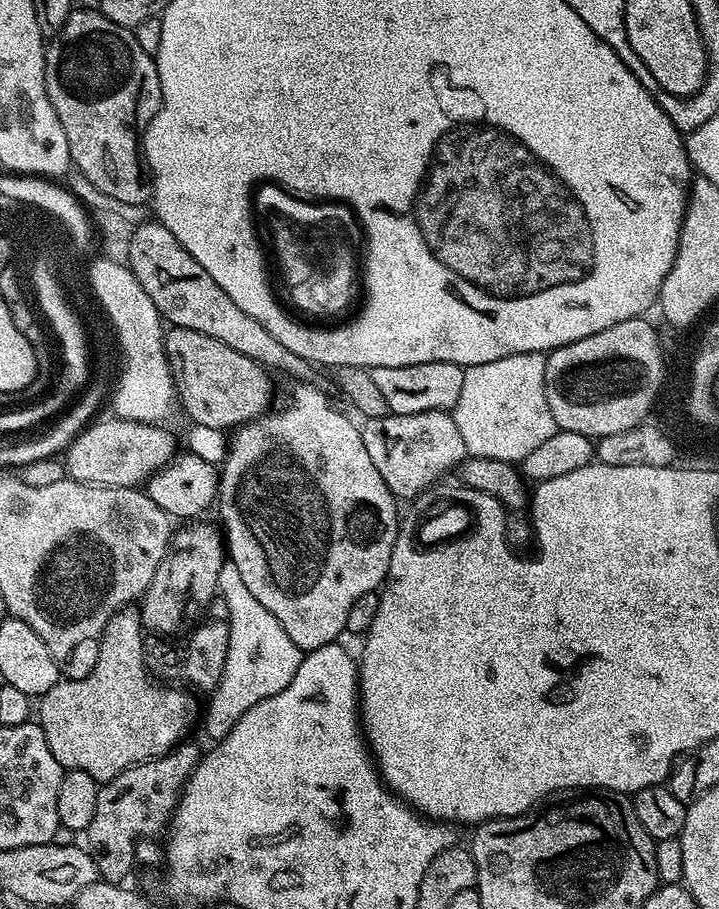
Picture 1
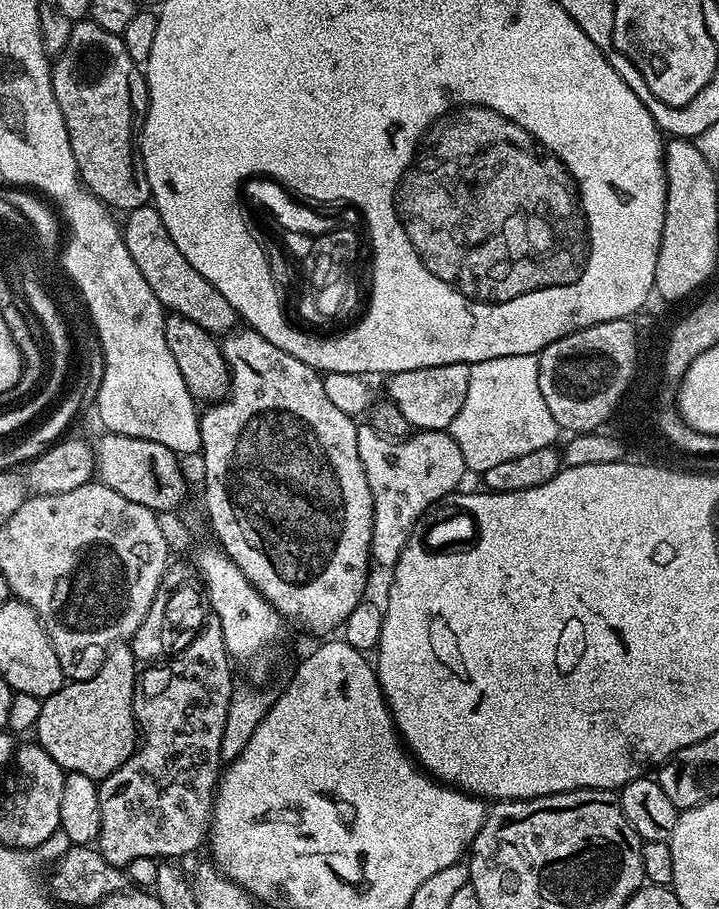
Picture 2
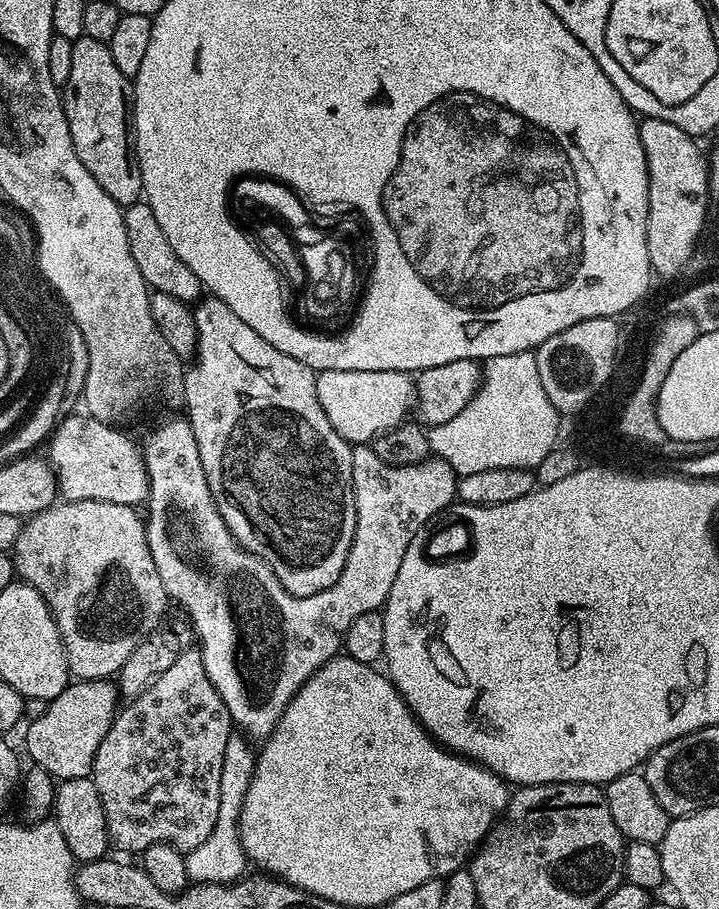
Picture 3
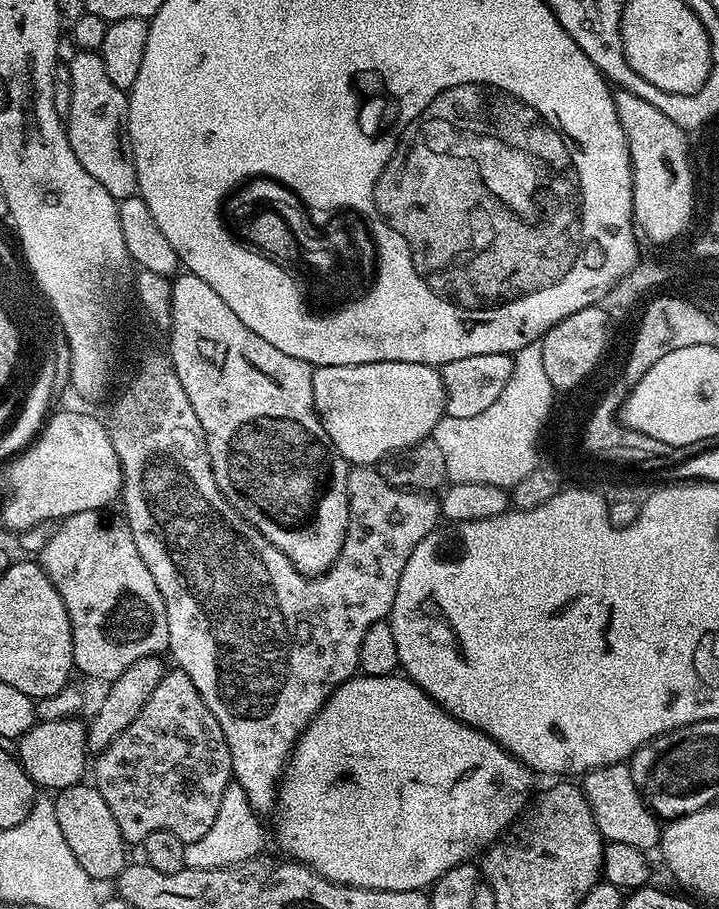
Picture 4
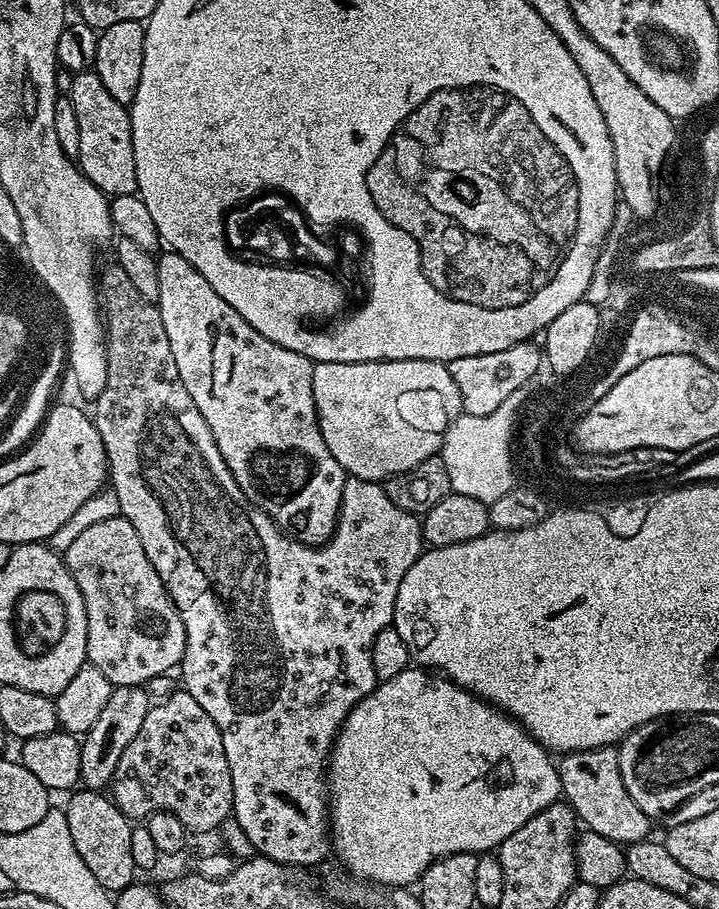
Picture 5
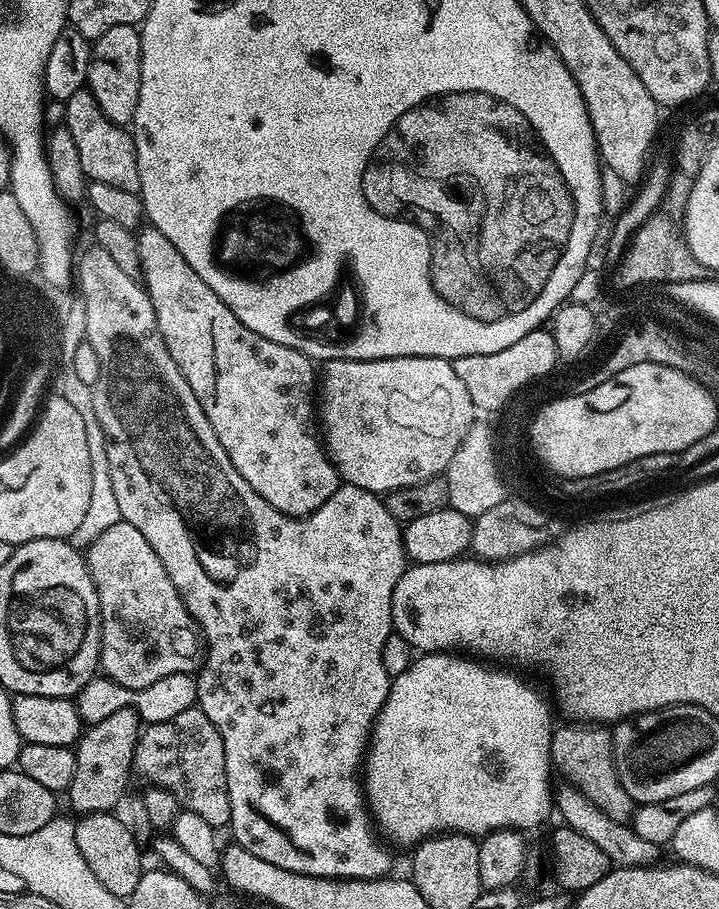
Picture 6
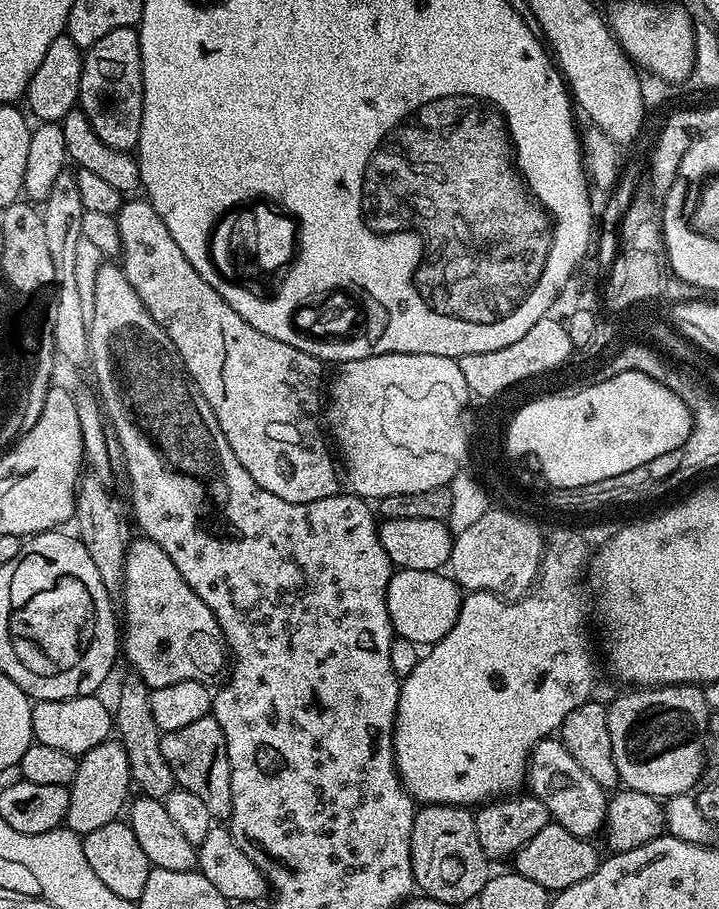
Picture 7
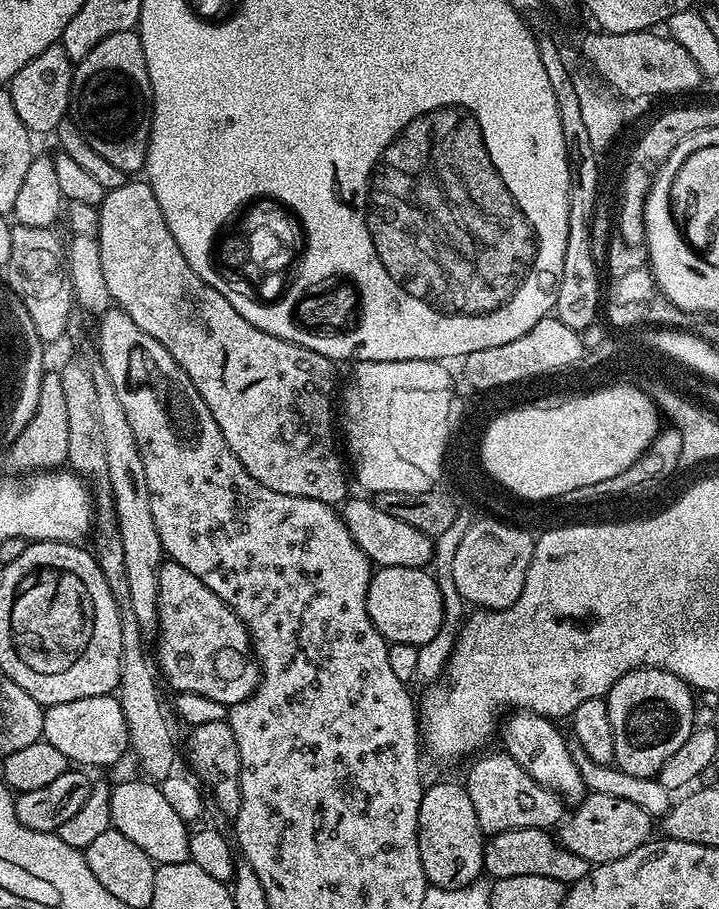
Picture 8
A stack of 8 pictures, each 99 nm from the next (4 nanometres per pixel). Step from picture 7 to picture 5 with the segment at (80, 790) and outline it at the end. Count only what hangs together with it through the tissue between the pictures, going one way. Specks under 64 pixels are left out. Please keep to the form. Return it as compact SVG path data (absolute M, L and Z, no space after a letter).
M113 687L109 701L102 710L102 715L98 717L98 722L90 731L84 733L80 743L79 766L81 783L89 791L103 791L111 785L114 770L126 746L134 742L134 737L138 735L142 721L150 707L150 696L143 687L117 688Z

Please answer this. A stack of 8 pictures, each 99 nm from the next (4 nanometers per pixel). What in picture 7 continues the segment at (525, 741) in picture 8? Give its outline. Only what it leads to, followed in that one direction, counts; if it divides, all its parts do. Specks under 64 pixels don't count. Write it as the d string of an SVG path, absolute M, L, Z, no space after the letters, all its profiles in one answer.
M548 737L534 746L528 755L526 784L531 795L540 799L546 806L549 817L561 824L570 834L592 838L603 829L608 813L609 793L570 755L570 750L558 738Z

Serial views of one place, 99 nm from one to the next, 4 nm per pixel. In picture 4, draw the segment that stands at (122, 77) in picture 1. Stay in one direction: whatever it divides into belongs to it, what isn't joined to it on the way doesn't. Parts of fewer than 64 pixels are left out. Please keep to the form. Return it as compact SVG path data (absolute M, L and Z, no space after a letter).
M80 50L76 57L68 64L70 70L70 114L66 117L68 141L86 174L102 185L102 190L110 194L118 202L137 195L138 174L132 153L132 139L128 137L128 92L114 86L106 74L106 66L102 62L99 51Z

